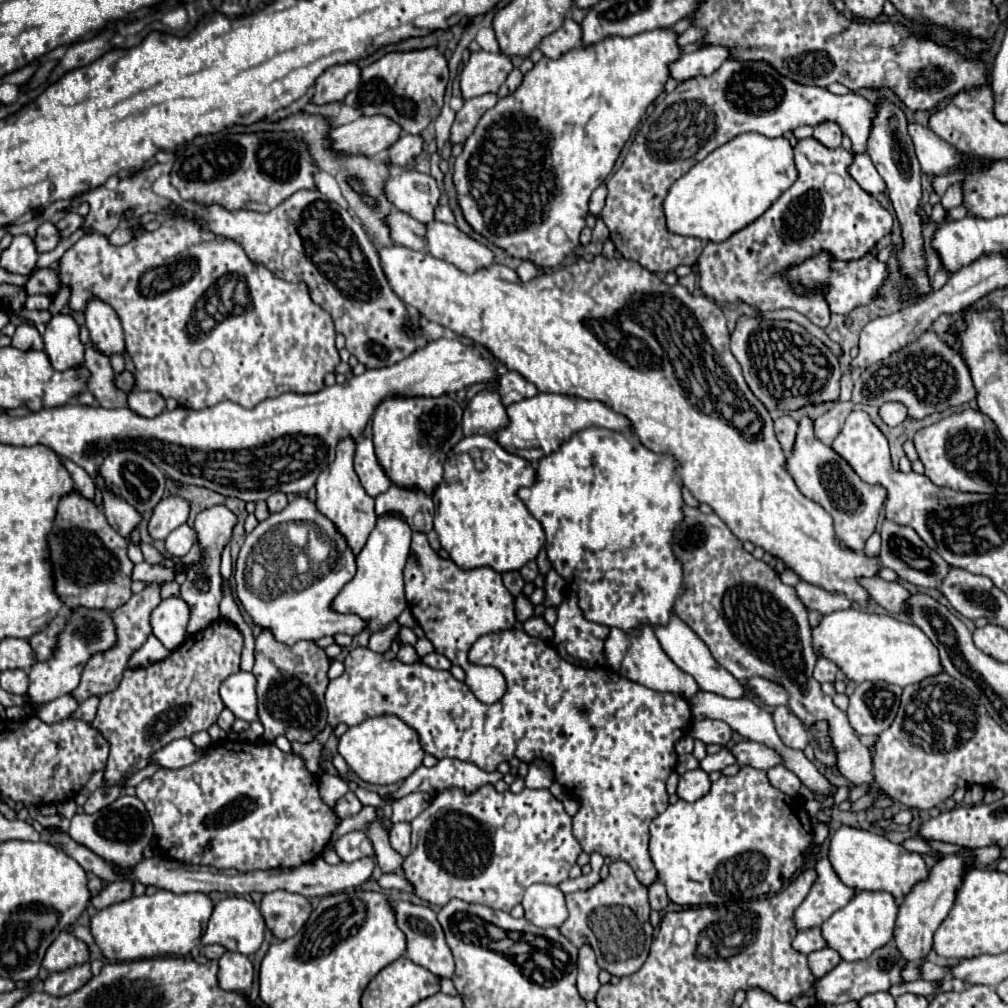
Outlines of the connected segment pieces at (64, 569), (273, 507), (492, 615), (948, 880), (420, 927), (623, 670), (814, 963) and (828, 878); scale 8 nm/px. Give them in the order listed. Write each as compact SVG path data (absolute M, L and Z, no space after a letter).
M77 490L61 500L57 520L49 534L51 562L55 572L55 590L69 606L117 610L131 598L133 562L127 556L127 540L117 534L105 520L103 512L85 500Z
M275 492L273 496L269 496L267 498L267 504L269 504L269 512L279 512L279 510L283 510L285 506L287 506L287 496L285 494L281 494L281 492Z
M413 532L411 552L413 556L405 566L405 594L415 620L425 630L425 636L433 642L435 652L447 656L453 664L465 670L465 684L471 688L471 692L485 704L497 702L505 694L507 686L503 674L497 668L471 664L467 660L467 652L471 644L483 634L511 630L515 626L515 598L503 586L501 574L493 568L483 566L463 570L451 558L439 558L423 532Z
M945 854L941 856L933 868L929 870L927 878L917 882L913 886L913 890L903 898L901 906L899 906L899 916L897 916L897 928L895 928L895 942L899 952L903 954L903 958L909 962L905 966L905 970L901 972L905 982L911 980L919 980L919 964L927 958L929 950L933 948L933 934L939 928L939 924L945 920L945 916L949 914L949 910L953 908L955 902L955 894L967 874L967 864L973 862L971 856L963 856L963 854Z
M395 902L395 916L397 916L397 926L407 936L405 956L409 960L413 960L415 964L431 970L439 978L451 978L453 970L455 970L455 962L453 962L453 954L445 942L443 928L437 922L437 914L429 906L417 906L411 902Z
M641 624L639 626L639 636L627 634L623 630L611 628L611 634L605 642L605 654L607 654L607 664L613 672L621 674L623 678L629 678L637 684L643 684L651 690L657 692L675 692L675 694L683 694L685 698L691 698L699 686L695 682L693 676L685 674L677 664L673 664L673 660L663 652L657 636L653 634L651 626Z
M821 948L813 954L809 954L807 958L809 958L809 968L815 978L825 976L829 970L833 970L841 962L841 956L833 948Z
M819 858L815 866L819 872L819 880L809 890L803 904L795 910L795 918L793 918L795 926L799 930L811 928L811 926L821 926L821 922L825 922L825 918L829 918L835 910L843 908L857 894L857 890L845 886L837 878L837 874L831 868L827 858Z

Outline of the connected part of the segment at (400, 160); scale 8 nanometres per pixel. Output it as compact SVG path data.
M403 132L401 138L389 148L389 150L391 150L389 162L391 162L393 166L401 166L401 168L409 166L409 164L415 160L415 156L421 154L423 144L425 144L425 140L423 140L421 134L413 136L413 134L405 134L405 132Z

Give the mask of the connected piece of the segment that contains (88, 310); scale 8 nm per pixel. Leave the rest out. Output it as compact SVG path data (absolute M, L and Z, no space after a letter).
M91 298L85 306L85 326L89 330L91 342L99 352L109 356L111 352L121 354L125 350L119 316L109 304Z

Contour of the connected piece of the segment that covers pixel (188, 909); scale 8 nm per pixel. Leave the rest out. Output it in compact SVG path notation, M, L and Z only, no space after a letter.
M159 890L157 894L133 896L125 902L99 910L91 918L89 930L93 942L111 962L153 958L163 954L185 956L193 950L193 946L201 938L211 912L213 912L213 902L203 892L175 894L169 890Z

